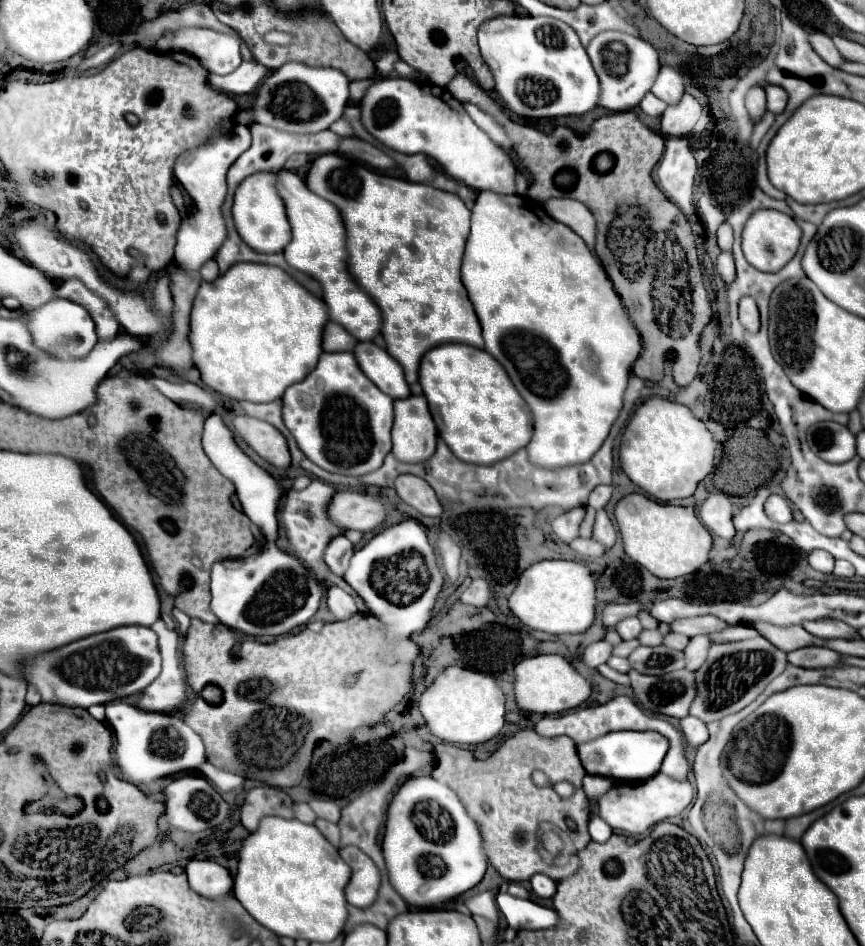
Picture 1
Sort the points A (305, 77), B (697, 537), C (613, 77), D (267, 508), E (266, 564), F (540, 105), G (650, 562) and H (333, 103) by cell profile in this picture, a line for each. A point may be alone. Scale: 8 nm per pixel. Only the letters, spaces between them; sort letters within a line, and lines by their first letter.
A H
B G
C
D
E
F

